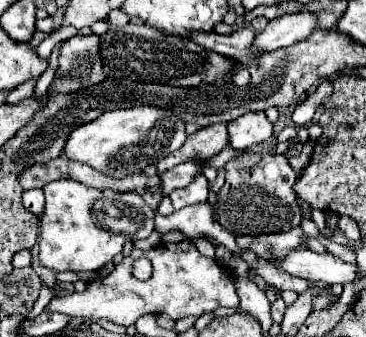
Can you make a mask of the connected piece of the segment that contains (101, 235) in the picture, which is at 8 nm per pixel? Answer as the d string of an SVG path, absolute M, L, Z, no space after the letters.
M68 179L44 185L44 193L46 207L40 219L38 259L54 273L98 271L122 251L126 241L146 239L154 231L154 209L138 193L100 191Z

